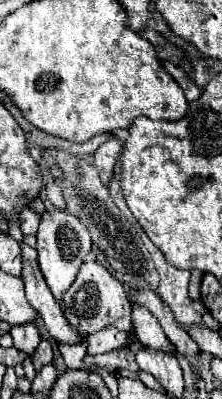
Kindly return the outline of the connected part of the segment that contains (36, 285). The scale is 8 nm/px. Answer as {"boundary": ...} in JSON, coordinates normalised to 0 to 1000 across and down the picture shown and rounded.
{"boundary":[[[95,609],[86,617],[95,617],[95,632],[104,632],[95,702],[113,712],[122,757],[203,802],[203,817],[212,817],[212,827],[221,827],[221,837],[239,842],[248,857],[338,862],[347,857],[347,827],[329,827],[311,817],[311,807],[284,792],[284,777],[239,752],[239,737],[221,732],[203,697],[185,692],[185,677],[167,672],[167,627],[113,617],[113,609]]]}

